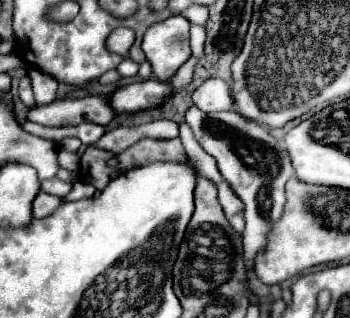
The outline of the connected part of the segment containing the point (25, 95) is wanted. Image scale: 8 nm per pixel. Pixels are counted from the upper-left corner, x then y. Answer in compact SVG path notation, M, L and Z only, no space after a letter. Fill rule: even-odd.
M23 77L21 83L19 83L19 99L23 101L23 105L27 107L35 107L35 97L33 97L33 89L31 89L31 83L29 83L29 77Z

